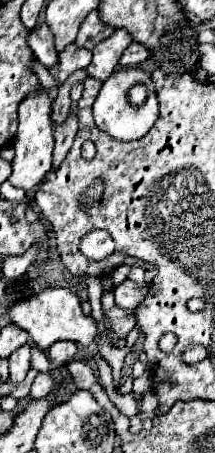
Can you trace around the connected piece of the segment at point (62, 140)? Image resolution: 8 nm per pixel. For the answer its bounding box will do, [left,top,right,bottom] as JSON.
[53,102,78,169]

